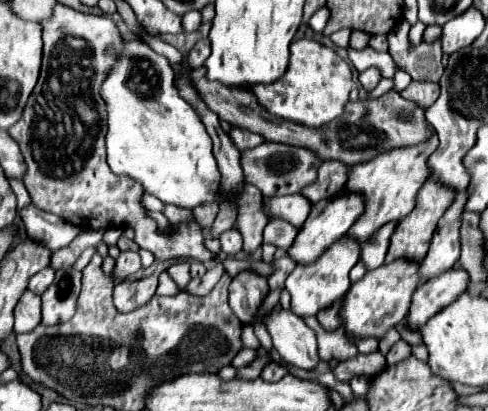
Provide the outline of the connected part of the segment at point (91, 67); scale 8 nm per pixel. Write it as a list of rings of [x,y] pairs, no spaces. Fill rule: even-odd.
[[[55,5],[51,17],[47,21],[41,21],[43,29],[43,61],[41,61],[41,73],[39,81],[27,99],[25,111],[21,121],[17,121],[15,127],[9,129],[9,135],[19,143],[21,153],[25,157],[25,189],[29,191],[29,197],[35,207],[55,213],[57,217],[63,217],[65,221],[71,221],[73,225],[81,229],[111,229],[111,227],[125,227],[131,225],[135,229],[135,241],[141,249],[147,249],[155,255],[155,259],[167,261],[167,259],[199,259],[199,261],[212,261],[215,254],[209,253],[204,246],[203,233],[195,222],[172,224],[170,234],[162,234],[155,221],[145,217],[145,209],[141,207],[139,199],[143,195],[143,187],[137,181],[131,181],[129,177],[119,177],[111,173],[107,161],[105,161],[105,133],[107,133],[107,113],[105,103],[99,97],[99,85],[107,77],[107,71],[115,65],[117,55],[121,51],[123,39],[115,27],[115,23],[101,15],[87,15],[79,13],[65,5]]]

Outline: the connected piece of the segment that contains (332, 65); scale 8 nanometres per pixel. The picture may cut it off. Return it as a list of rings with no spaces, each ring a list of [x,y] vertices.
[[[299,39],[291,43],[291,59],[285,75],[271,85],[255,85],[251,93],[255,93],[259,103],[275,117],[319,127],[343,115],[351,89],[351,67],[333,49],[325,49],[313,39]]]

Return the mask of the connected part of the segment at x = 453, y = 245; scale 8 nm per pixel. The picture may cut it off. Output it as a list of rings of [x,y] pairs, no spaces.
[[[467,189],[457,191],[455,201],[449,205],[449,209],[443,213],[439,219],[439,227],[433,235],[429,253],[421,261],[421,277],[427,281],[429,277],[435,277],[443,271],[449,271],[457,261],[459,261],[459,251],[461,251],[461,241],[459,241],[459,217],[465,209],[467,203]]]

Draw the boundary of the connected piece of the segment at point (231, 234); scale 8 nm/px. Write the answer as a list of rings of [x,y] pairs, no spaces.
[[[237,229],[225,231],[219,237],[219,241],[221,241],[221,251],[227,253],[227,255],[235,255],[235,253],[239,253],[243,249],[243,237],[241,237],[241,233]]]

